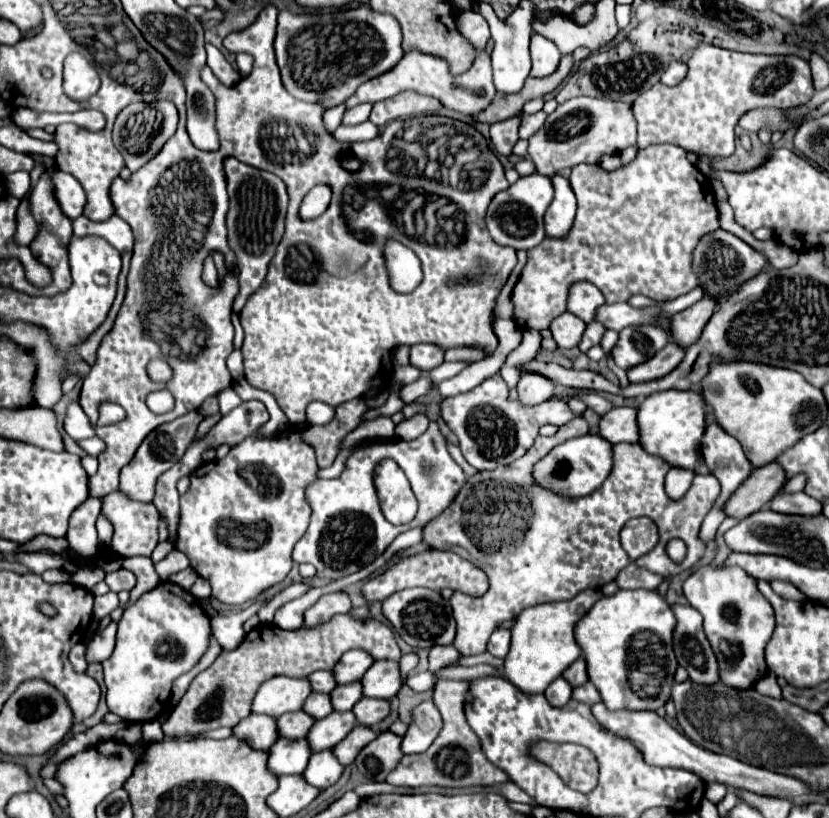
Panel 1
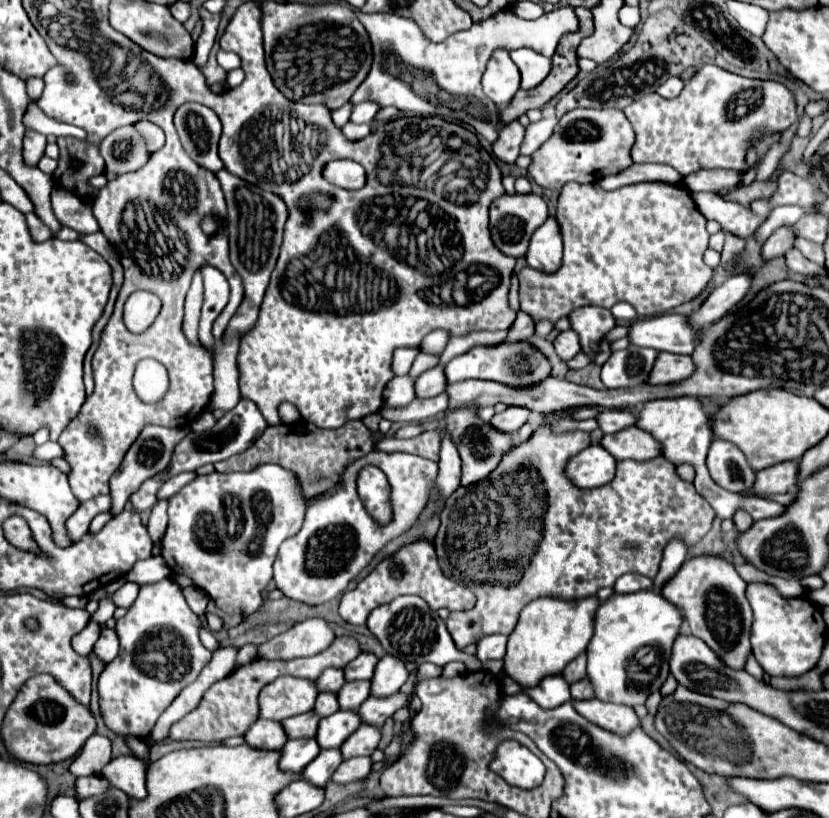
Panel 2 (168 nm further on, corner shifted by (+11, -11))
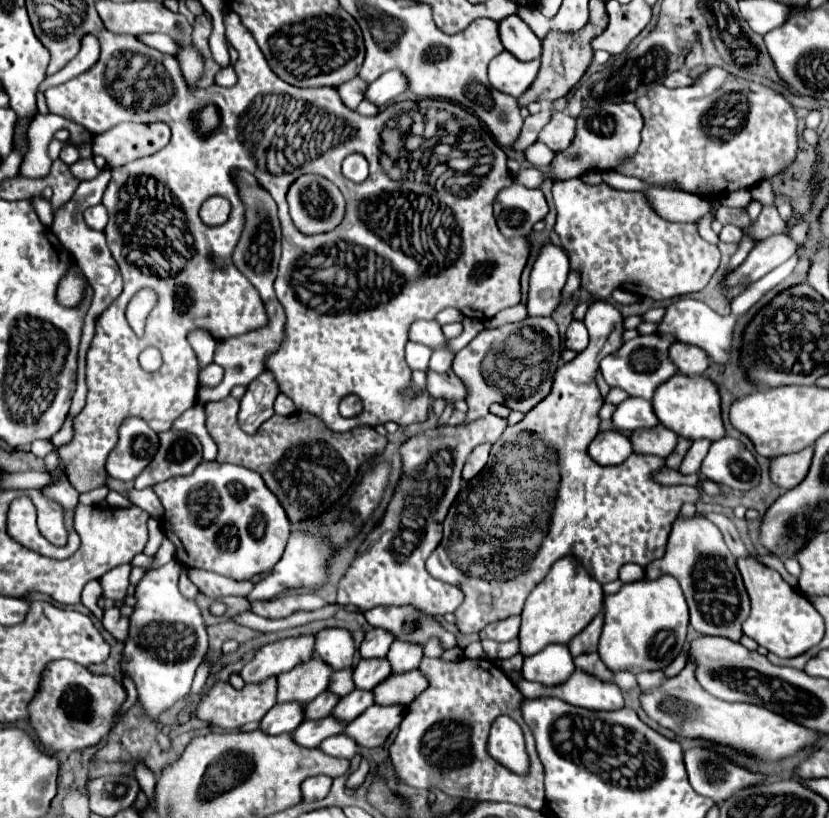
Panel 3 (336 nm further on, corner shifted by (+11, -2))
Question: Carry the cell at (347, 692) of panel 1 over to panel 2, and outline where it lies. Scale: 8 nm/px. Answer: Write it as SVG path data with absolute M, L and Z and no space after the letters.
M360 680L360 682L346 682L344 688L338 692L338 704L340 710L358 710L358 706L370 696L370 682Z

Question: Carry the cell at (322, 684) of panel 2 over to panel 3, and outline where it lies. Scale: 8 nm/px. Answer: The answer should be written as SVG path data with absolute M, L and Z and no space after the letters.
M326 627L316 633L314 651L320 659L324 659L334 671L350 667L356 651L354 637L344 627Z

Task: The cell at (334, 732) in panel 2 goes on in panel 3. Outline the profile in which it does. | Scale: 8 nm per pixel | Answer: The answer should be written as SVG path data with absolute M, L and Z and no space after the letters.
M354 689L352 693L348 693L346 697L340 699L340 703L338 703L336 709L332 711L332 715L334 715L336 719L352 721L352 719L356 719L362 711L366 711L372 703L374 703L372 691L360 691L360 689Z

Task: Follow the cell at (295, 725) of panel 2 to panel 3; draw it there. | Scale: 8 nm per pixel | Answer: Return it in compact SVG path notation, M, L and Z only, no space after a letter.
M324 691L324 695L318 695L312 703L306 703L306 719L328 717L338 701L340 701L338 695L334 695L332 691Z

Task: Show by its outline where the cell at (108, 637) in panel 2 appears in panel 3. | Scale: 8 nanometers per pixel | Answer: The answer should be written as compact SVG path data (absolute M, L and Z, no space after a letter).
M118 607L106 609L104 617L102 617L102 625L106 627L106 631L110 631L118 641L124 641L128 637L128 627L130 627L130 619L120 615Z

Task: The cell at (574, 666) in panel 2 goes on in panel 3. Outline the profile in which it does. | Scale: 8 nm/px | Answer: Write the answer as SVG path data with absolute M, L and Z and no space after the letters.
M604 613L596 615L592 619L592 623L580 635L576 635L576 639L572 639L572 643L568 643L572 657L596 651L598 639L600 639L600 633L602 633L602 625L604 625Z

